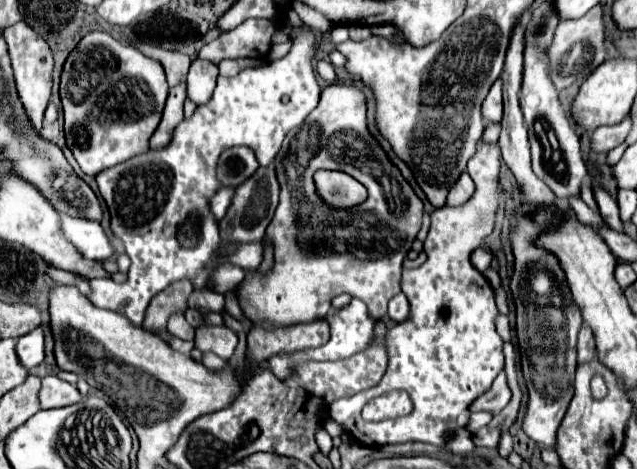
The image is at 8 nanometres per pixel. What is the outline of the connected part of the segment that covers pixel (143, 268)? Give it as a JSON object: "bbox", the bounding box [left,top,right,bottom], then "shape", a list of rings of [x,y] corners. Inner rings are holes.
{"bbox":[88,31,320,327],"shape":[[[310,31],[300,33],[292,41],[292,49],[286,57],[278,61],[270,61],[260,67],[248,67],[234,77],[218,77],[218,85],[208,103],[198,105],[190,119],[184,119],[172,135],[172,141],[162,149],[148,149],[124,163],[118,163],[96,175],[96,183],[102,199],[110,211],[110,229],[122,241],[126,255],[130,257],[128,279],[124,283],[116,283],[110,279],[92,279],[88,301],[96,307],[118,311],[136,327],[142,325],[148,303],[154,295],[164,291],[168,285],[188,279],[194,291],[208,289],[212,273],[220,265],[238,265],[246,271],[254,271],[262,263],[262,243],[226,243],[220,237],[220,225],[210,211],[210,199],[220,191],[220,181],[216,177],[216,165],[222,151],[246,145],[256,151],[260,165],[270,165],[274,155],[280,151],[284,137],[294,127],[300,127],[308,113],[318,105],[320,85],[314,75],[312,59],[316,49],[316,39]]]}

